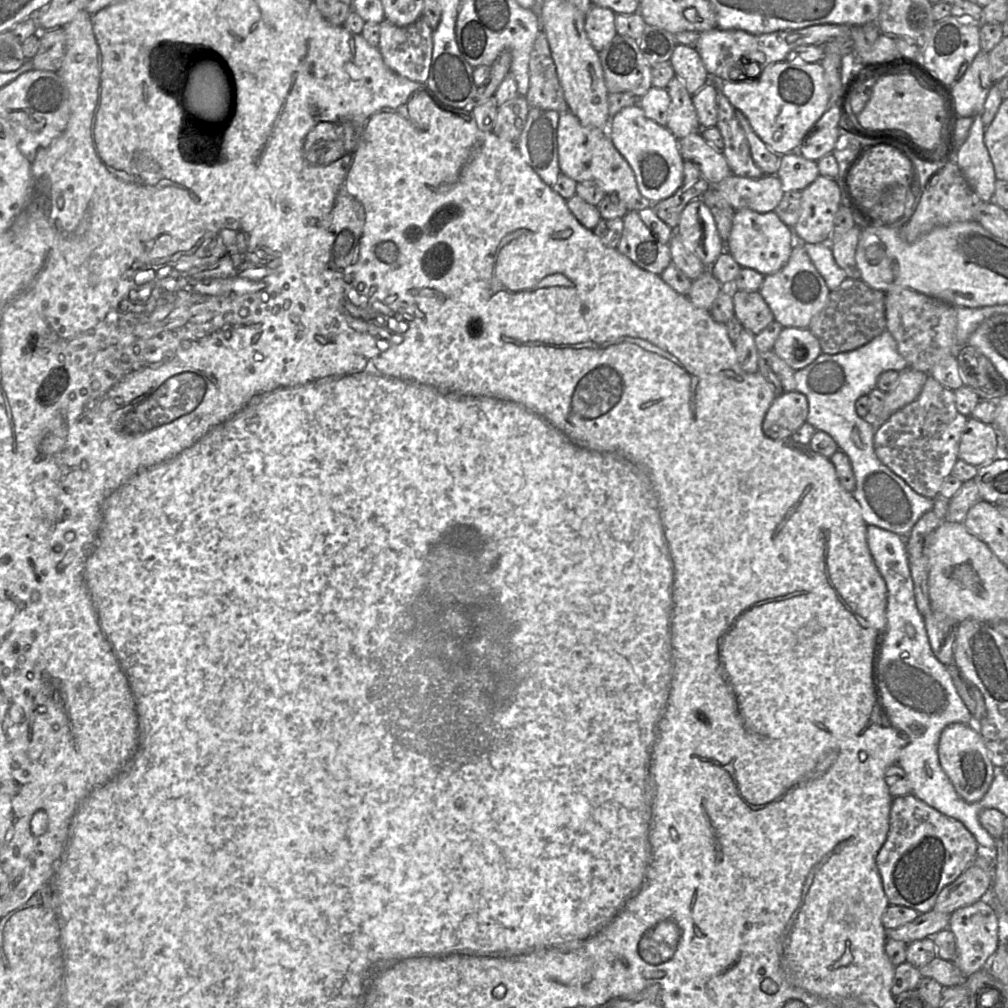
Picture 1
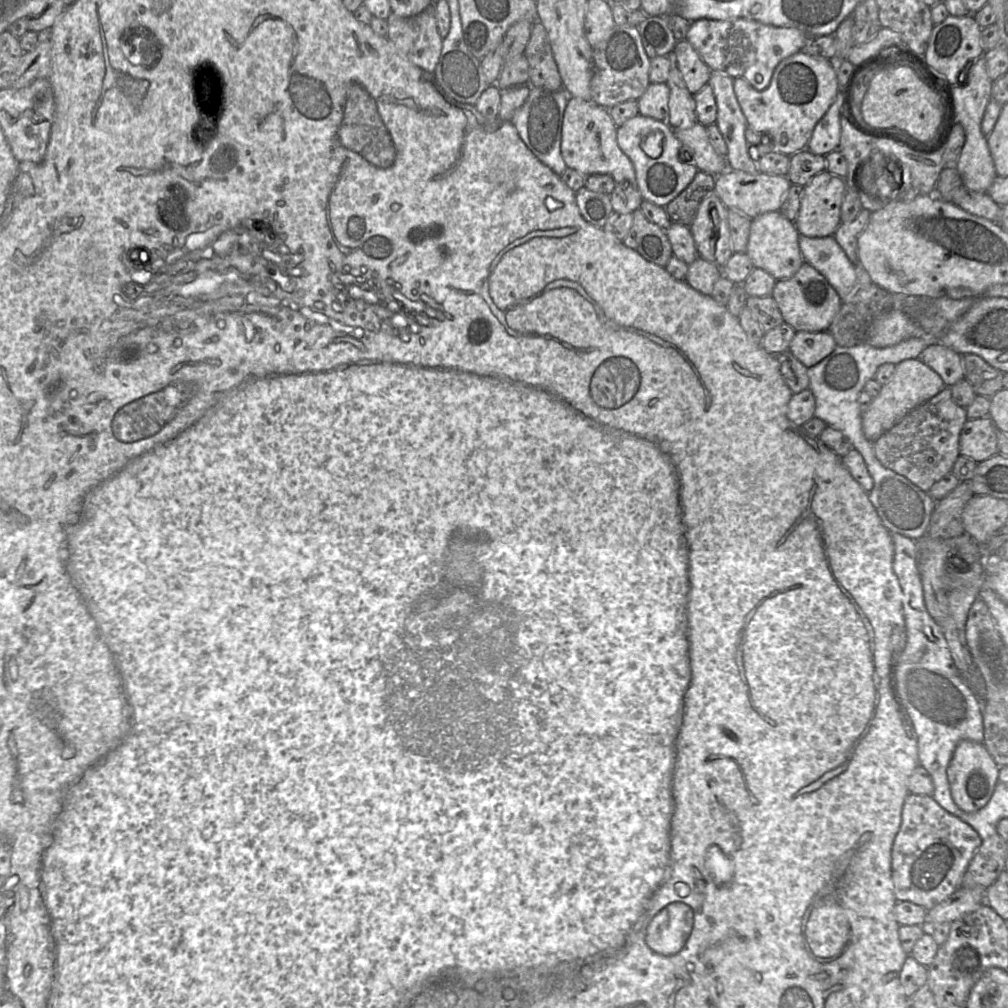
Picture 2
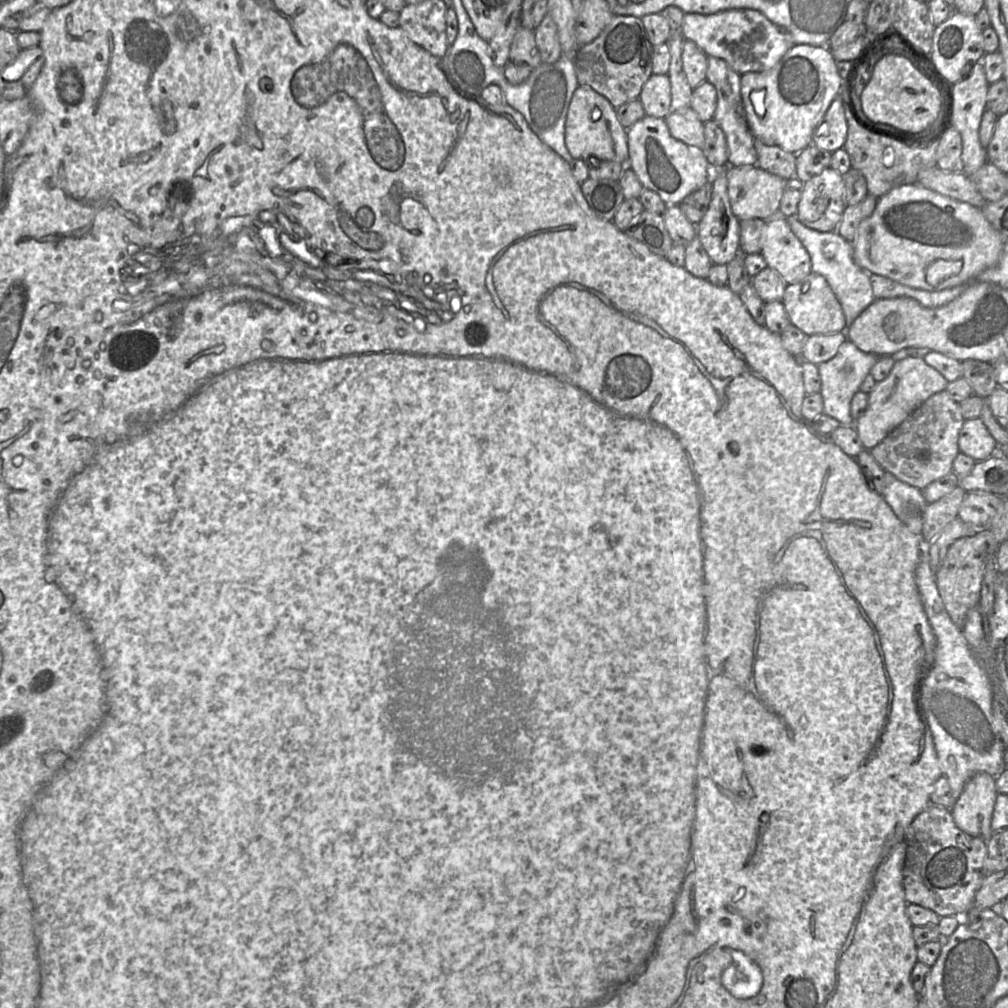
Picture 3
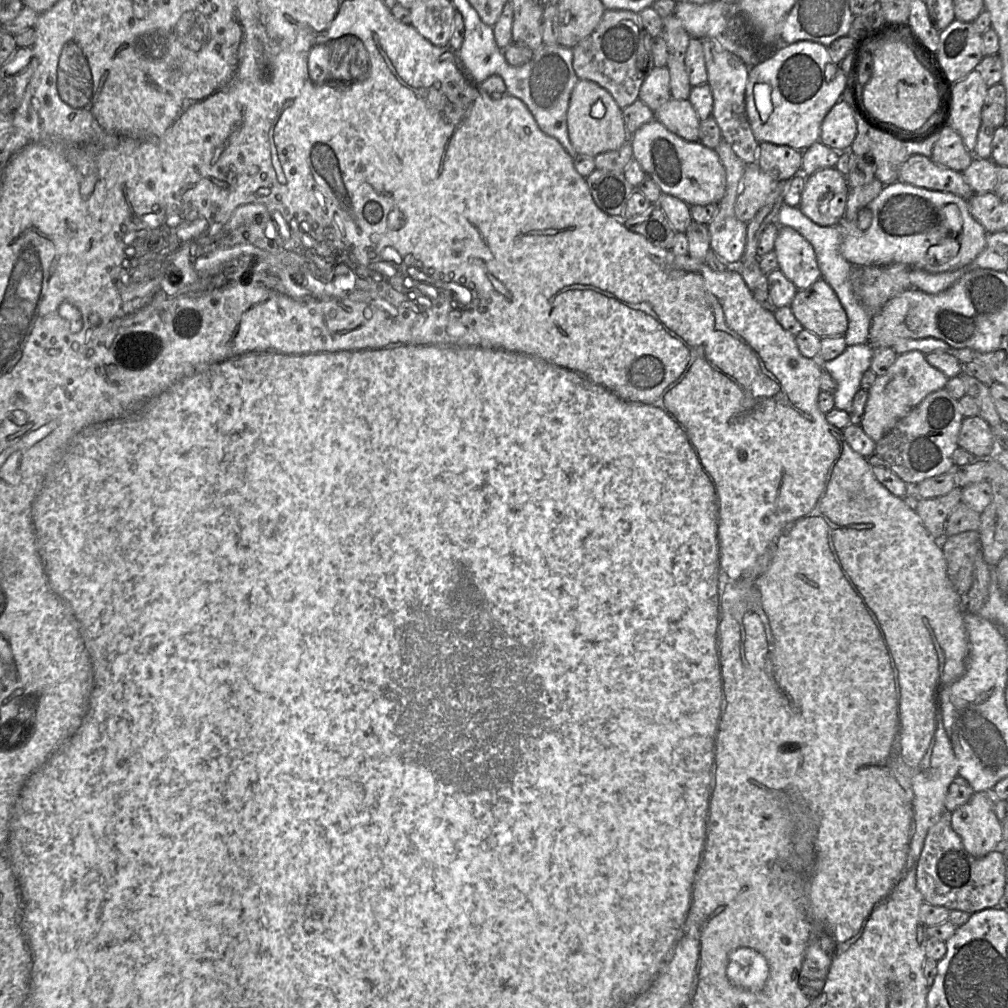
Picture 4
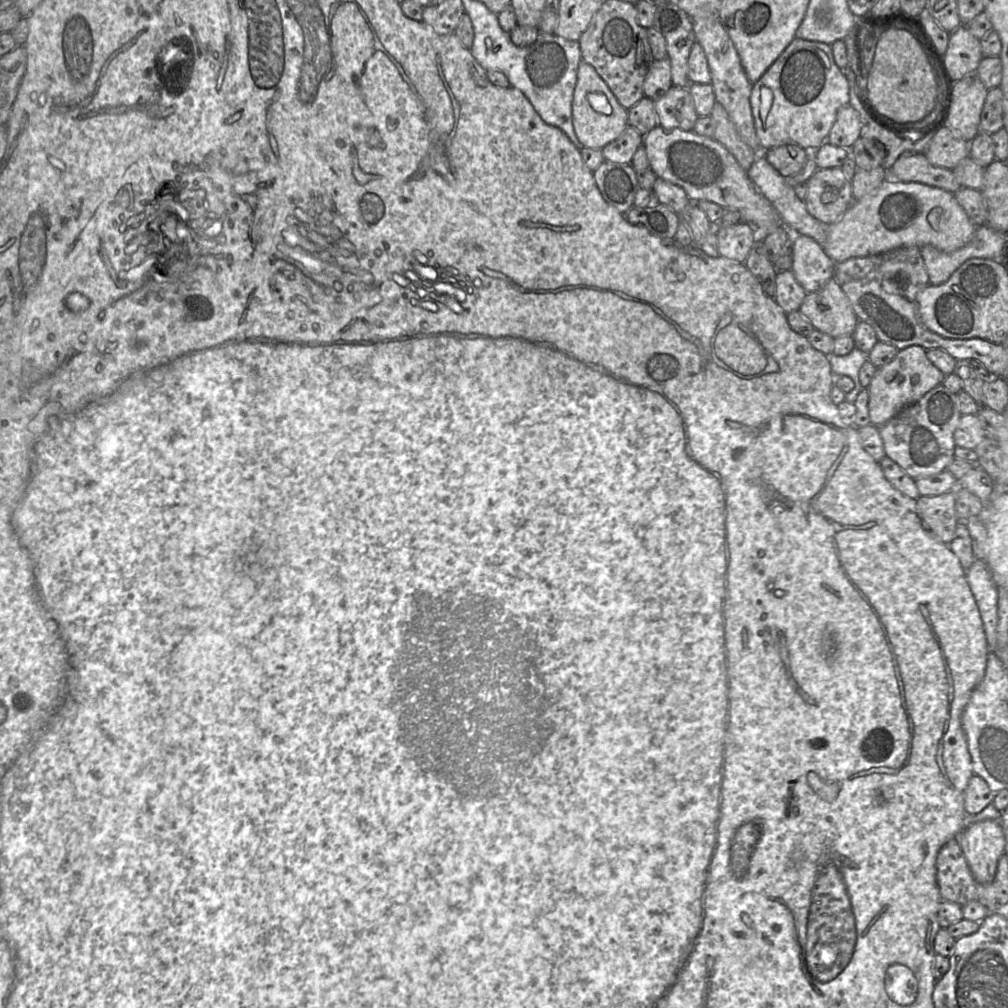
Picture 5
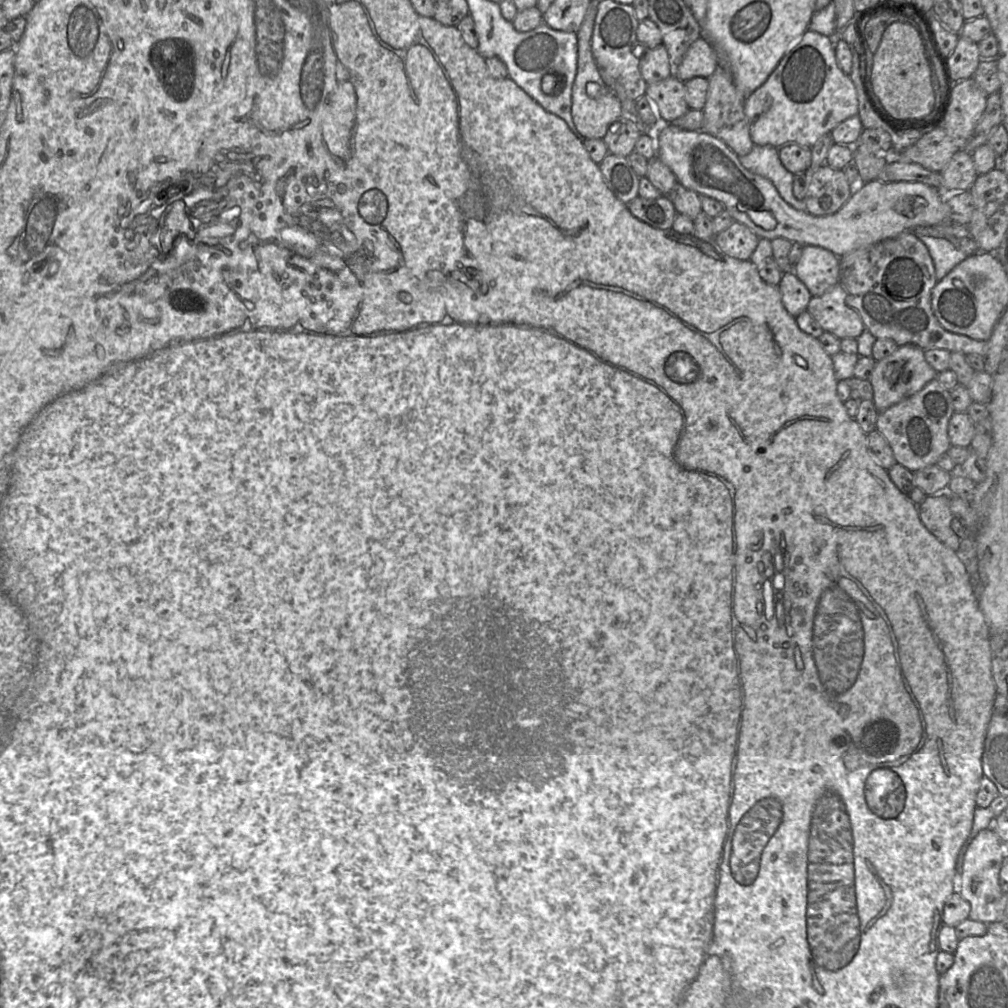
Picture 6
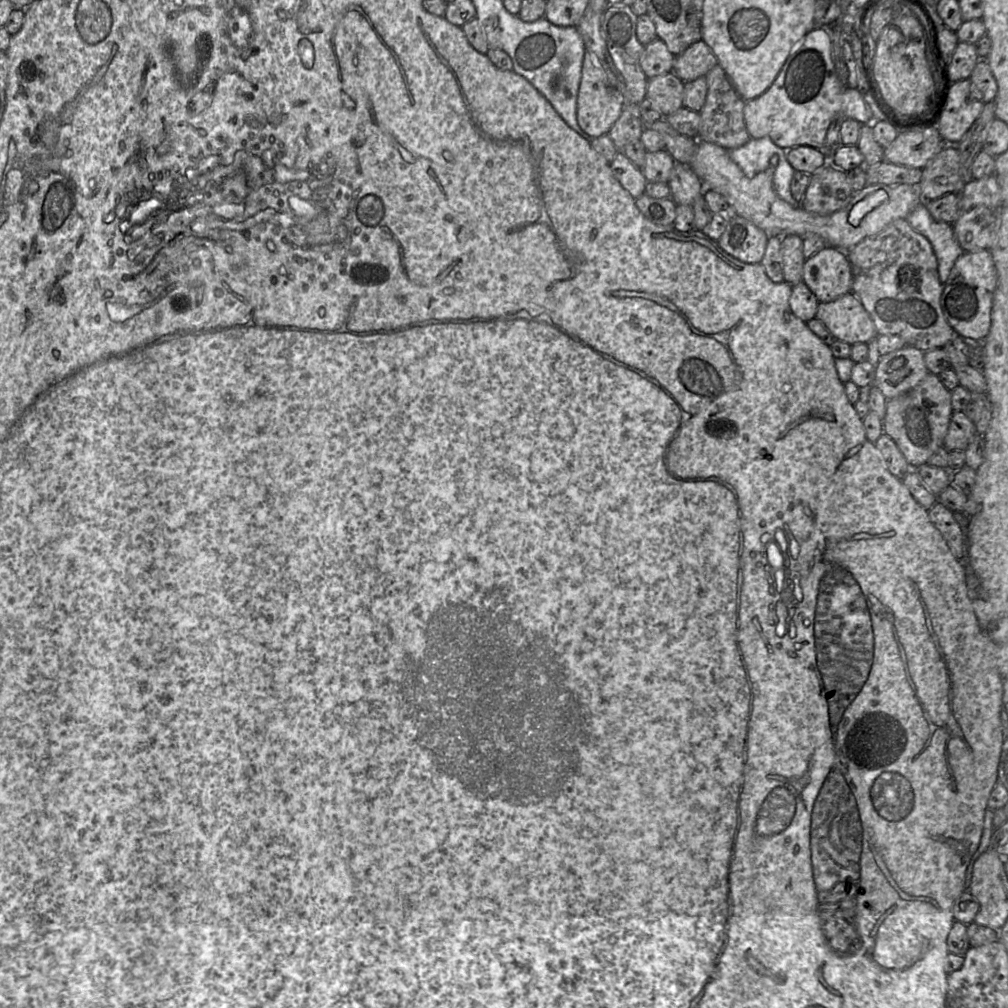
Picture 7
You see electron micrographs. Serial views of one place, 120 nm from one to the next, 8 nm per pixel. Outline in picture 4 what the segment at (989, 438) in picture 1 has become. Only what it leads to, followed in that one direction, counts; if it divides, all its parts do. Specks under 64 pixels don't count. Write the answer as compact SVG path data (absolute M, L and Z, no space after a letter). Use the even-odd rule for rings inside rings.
M981 416L964 418L958 436L959 447L975 455L977 459L988 459L993 444L991 426Z

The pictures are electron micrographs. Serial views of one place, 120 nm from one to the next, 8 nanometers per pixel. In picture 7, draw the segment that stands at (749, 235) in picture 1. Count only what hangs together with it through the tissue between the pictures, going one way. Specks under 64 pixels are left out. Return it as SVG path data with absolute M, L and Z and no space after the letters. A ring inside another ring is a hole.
M825 247L806 259L802 282L812 291L819 303L831 302L852 292L852 268L846 252Z

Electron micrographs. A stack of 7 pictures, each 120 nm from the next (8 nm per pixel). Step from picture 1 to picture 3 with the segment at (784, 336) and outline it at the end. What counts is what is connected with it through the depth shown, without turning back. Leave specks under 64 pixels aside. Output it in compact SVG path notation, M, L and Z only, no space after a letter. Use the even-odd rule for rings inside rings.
M845 332L814 334L807 337L801 361L820 364L833 358L840 345L847 340Z

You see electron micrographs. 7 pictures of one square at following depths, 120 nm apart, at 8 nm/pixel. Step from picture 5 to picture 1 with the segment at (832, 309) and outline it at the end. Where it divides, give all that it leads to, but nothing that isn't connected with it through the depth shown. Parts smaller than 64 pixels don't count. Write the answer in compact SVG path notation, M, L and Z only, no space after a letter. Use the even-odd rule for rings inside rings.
M796 241L787 263L779 271L764 276L758 290L771 309L774 320L783 327L807 328L812 318L825 306L830 293L803 244L805 243Z

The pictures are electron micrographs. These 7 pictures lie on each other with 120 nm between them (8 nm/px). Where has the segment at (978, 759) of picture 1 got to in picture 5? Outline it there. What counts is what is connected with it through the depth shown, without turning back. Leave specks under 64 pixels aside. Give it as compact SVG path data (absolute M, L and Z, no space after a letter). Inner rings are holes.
M983 820L964 828L954 838L959 844L974 879L981 884L995 878L1006 836L999 821Z

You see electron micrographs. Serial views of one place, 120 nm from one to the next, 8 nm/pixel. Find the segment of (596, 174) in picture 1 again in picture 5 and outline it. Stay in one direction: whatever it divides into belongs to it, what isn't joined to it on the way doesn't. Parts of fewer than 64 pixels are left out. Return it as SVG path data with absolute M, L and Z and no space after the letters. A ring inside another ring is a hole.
M581 61L572 101L572 124L574 132L584 147L602 149L617 139L628 126L628 110L617 100L595 68Z

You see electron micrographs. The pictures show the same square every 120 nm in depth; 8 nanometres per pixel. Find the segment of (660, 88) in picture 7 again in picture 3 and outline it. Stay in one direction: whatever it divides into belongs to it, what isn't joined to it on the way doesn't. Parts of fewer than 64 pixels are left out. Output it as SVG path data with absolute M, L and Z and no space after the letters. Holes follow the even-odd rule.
M691 107L671 111L664 120L673 138L687 146L703 149L704 123Z

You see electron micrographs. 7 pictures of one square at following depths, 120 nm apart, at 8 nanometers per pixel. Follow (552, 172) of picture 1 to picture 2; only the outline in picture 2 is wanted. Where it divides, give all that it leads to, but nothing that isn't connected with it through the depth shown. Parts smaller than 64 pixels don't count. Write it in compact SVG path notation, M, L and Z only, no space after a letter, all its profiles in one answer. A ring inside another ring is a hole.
M530 86L524 104L515 111L511 122L528 149L554 173L561 176L567 166L561 155L561 127L564 111L570 96L564 88L549 91Z

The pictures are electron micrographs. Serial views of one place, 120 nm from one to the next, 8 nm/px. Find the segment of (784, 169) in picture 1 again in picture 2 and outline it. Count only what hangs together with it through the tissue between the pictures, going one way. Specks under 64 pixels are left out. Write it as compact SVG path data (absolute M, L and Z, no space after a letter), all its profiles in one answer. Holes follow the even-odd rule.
M805 149L797 151L789 157L789 168L786 177L791 184L805 186L812 177L825 170L825 157L813 154Z

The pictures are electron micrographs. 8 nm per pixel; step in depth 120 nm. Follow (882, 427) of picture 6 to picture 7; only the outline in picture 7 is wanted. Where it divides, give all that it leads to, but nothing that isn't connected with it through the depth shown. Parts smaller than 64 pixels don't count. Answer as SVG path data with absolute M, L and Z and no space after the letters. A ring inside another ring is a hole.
M929 373L914 389L888 400L886 415L882 420L883 431L895 441L910 466L918 468L927 464L928 459L943 446L953 411L951 391L943 385L938 375Z

